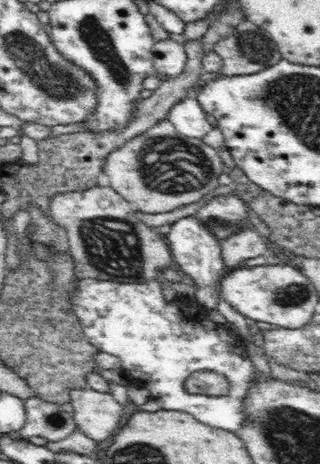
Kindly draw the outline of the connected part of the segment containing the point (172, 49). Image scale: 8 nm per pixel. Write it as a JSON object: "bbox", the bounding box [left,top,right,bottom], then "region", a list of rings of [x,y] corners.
{"bbox":[153,38,187,77],"region":[[[168,38],[153,45],[153,64],[158,74],[168,77],[181,76],[187,59],[185,44]]]}

